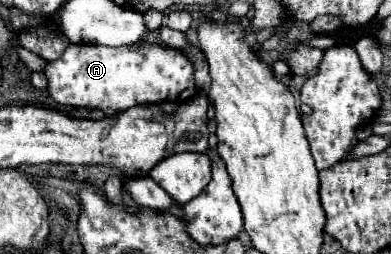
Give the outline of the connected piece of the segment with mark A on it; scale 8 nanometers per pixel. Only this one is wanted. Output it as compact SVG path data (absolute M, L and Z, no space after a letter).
M135 43L123 47L69 45L65 53L49 61L43 69L49 97L59 105L101 109L105 115L117 115L135 105L187 101L195 95L191 61L177 49Z

